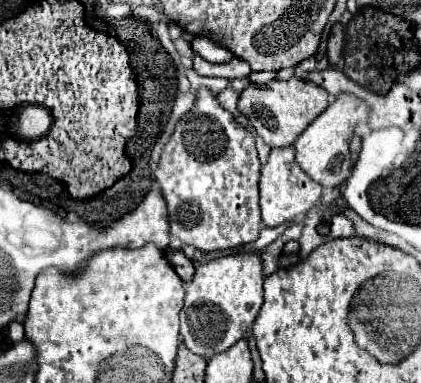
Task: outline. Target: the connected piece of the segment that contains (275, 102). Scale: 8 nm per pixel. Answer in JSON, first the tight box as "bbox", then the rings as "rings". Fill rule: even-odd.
{"bbox":[237,77,329,147],"rings":[[[297,77],[291,79],[271,79],[269,83],[249,83],[237,101],[241,115],[249,119],[257,135],[269,147],[287,147],[297,141],[297,137],[307,129],[307,125],[321,115],[329,105],[329,93],[323,87],[317,87],[313,81],[303,81]]]}

